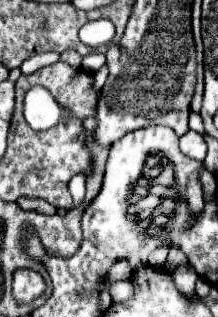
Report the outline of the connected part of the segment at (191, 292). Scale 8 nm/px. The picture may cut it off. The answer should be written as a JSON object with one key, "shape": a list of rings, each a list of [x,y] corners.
{"shape":[[[185,266],[185,268],[173,270],[171,274],[173,274],[173,280],[175,280],[175,286],[183,292],[183,296],[193,298],[193,296],[195,296],[195,282],[197,282],[195,272]]]}

